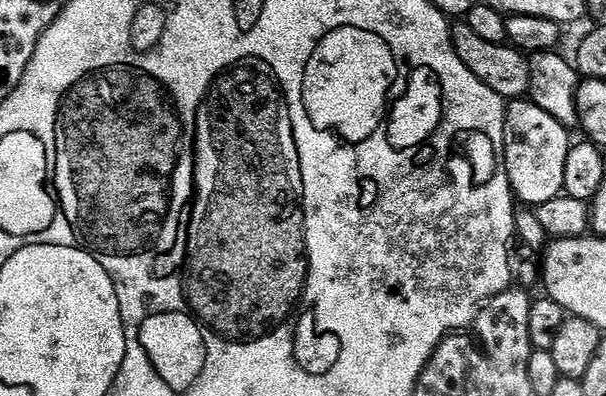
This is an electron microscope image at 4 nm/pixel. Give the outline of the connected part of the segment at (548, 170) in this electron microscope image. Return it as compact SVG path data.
M514 100L506 107L506 171L510 177L510 188L519 203L527 202L527 207L537 208L548 200L563 193L564 163L572 145L571 131L560 125L544 108L529 100Z

